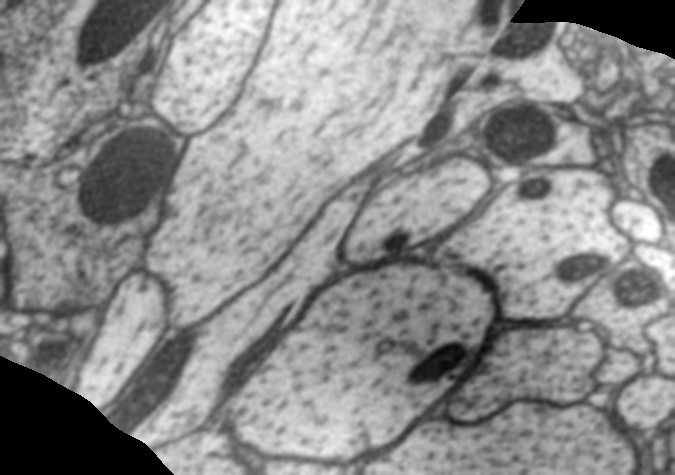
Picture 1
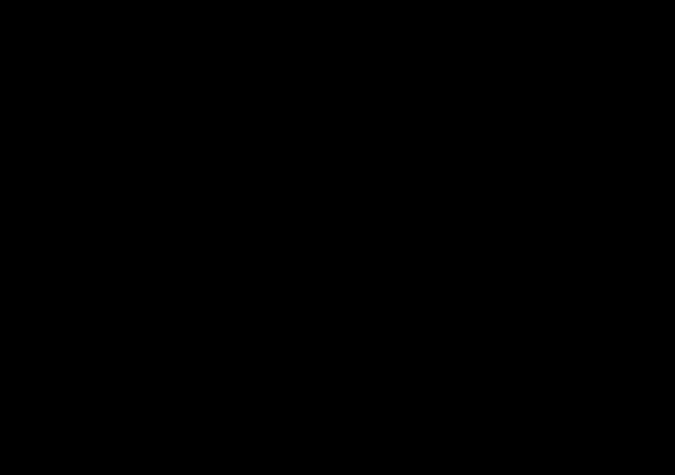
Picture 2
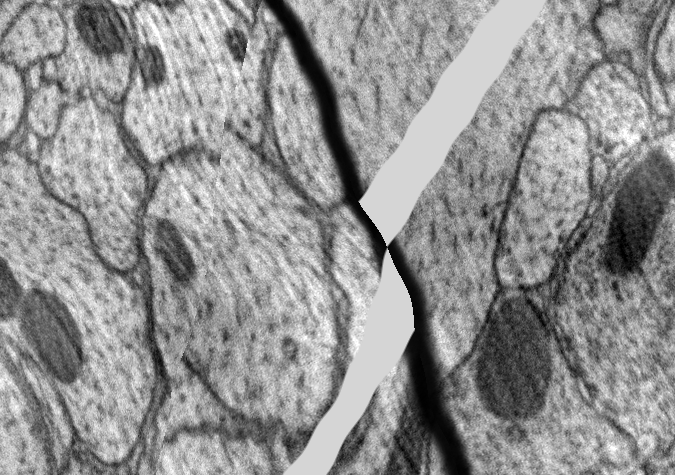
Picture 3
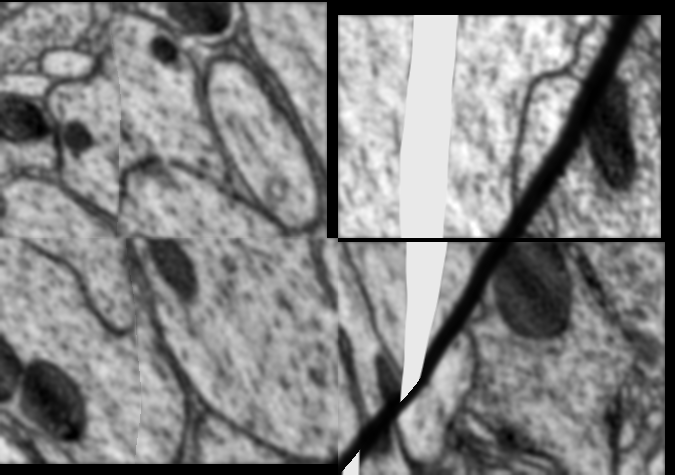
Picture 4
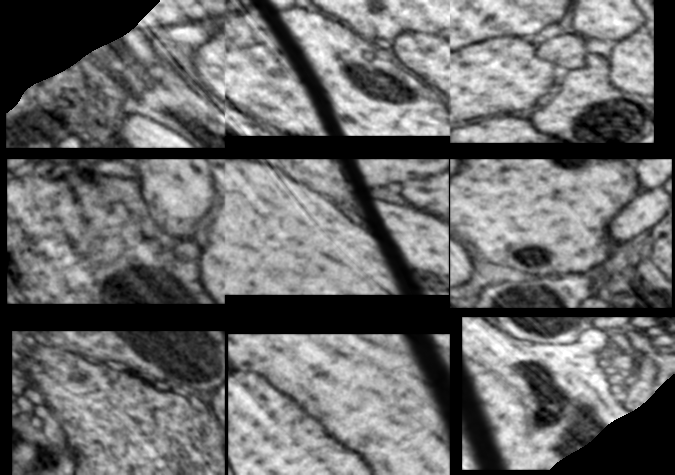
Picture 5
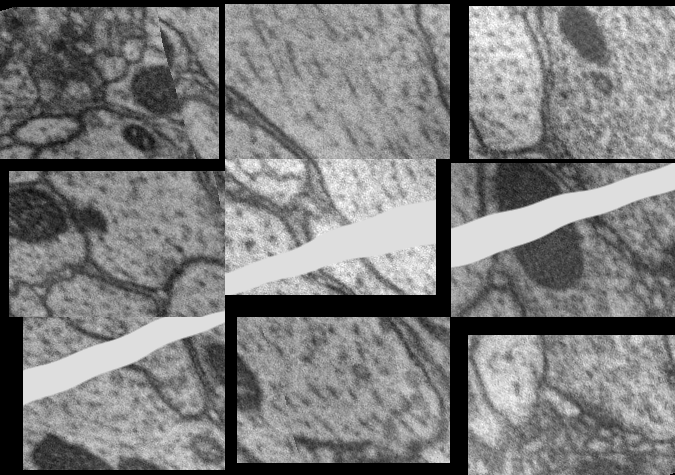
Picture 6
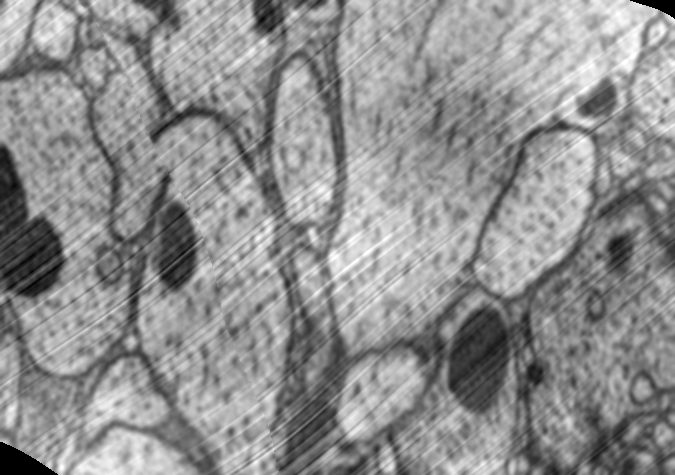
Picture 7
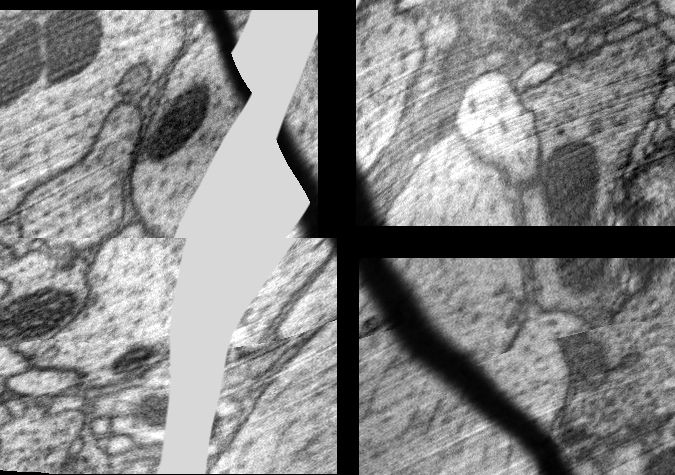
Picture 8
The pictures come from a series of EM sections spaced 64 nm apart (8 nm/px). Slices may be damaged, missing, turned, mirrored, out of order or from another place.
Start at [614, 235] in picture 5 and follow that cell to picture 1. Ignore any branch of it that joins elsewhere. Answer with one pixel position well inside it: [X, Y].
[637, 221]

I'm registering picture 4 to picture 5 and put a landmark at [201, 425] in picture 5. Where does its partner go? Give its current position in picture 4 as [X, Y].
[556, 203]

